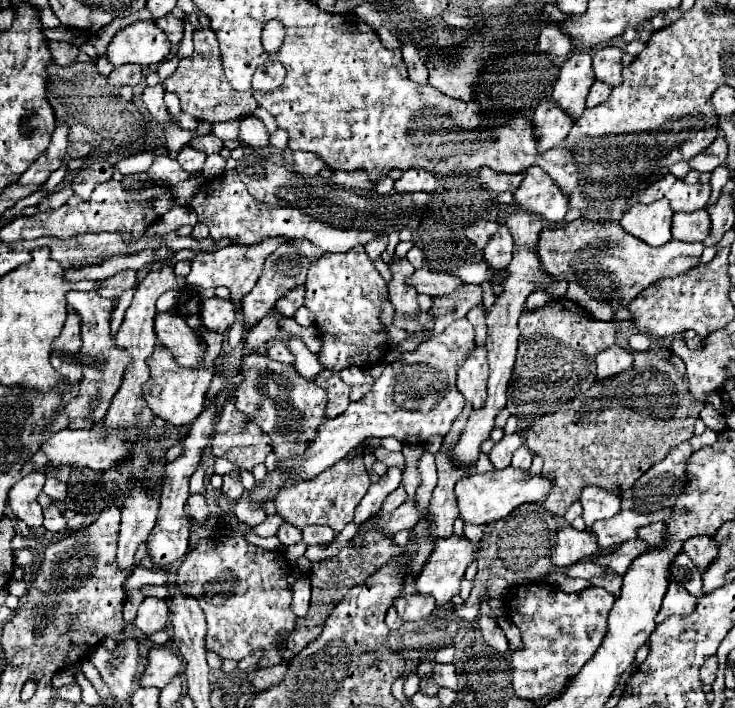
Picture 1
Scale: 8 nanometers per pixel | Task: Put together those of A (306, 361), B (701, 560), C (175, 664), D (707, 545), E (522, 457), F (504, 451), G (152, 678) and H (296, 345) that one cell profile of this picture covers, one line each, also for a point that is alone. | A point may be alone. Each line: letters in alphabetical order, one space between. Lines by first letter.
A H
B D
C G
E
F

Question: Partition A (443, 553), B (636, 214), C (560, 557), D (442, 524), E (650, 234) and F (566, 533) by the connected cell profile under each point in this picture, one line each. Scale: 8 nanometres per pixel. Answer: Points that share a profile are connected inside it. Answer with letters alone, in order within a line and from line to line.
A
B E
C F
D

